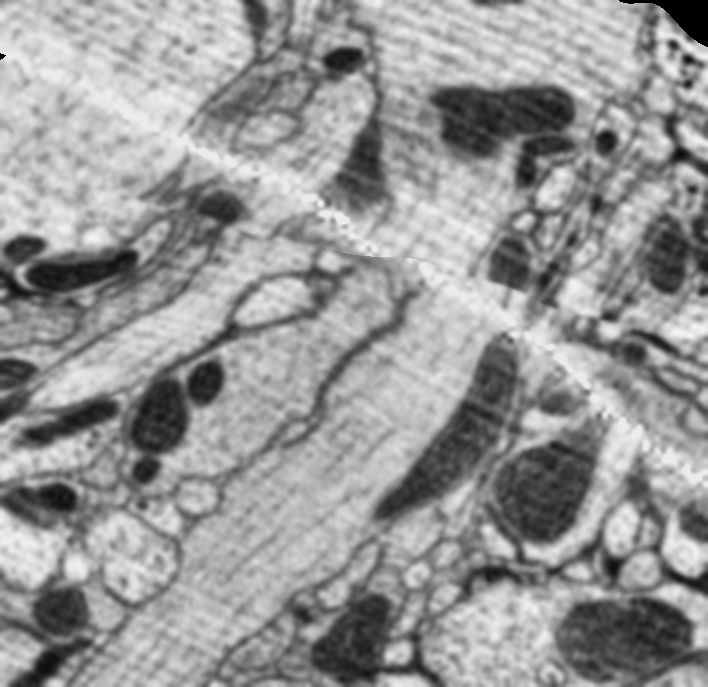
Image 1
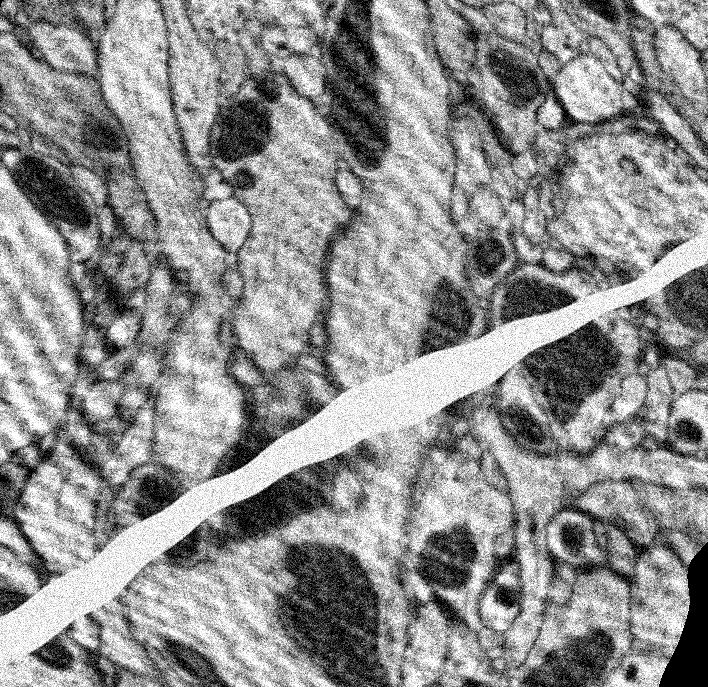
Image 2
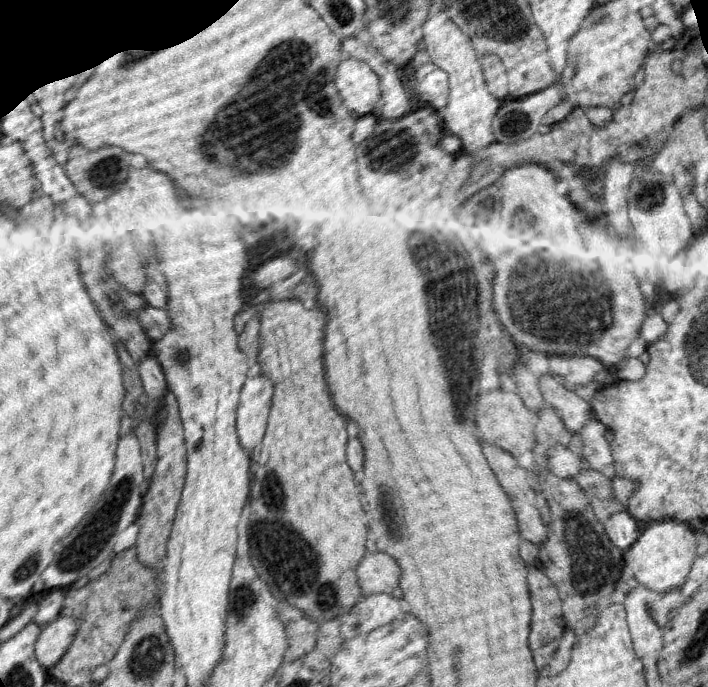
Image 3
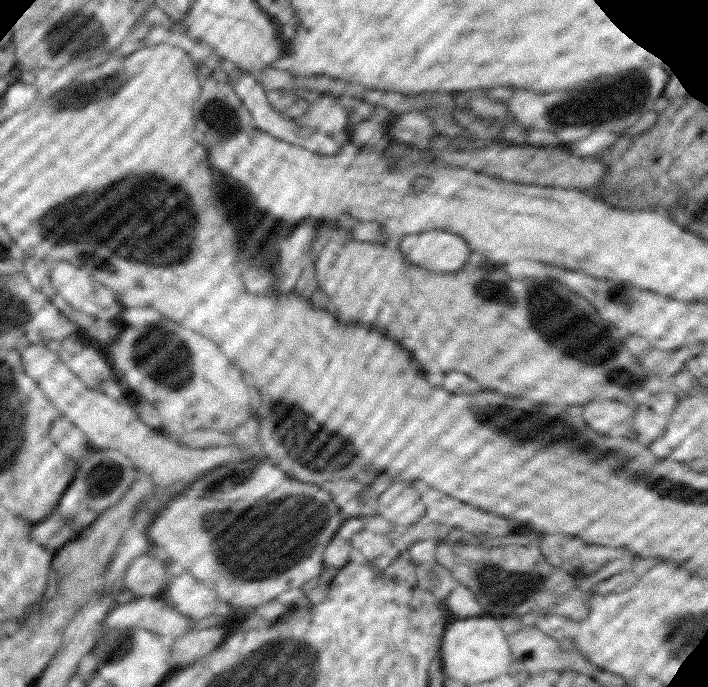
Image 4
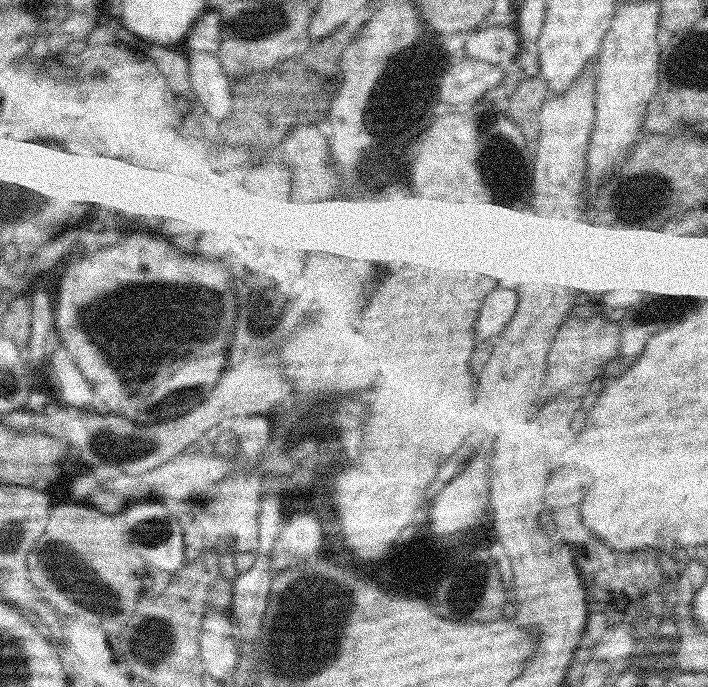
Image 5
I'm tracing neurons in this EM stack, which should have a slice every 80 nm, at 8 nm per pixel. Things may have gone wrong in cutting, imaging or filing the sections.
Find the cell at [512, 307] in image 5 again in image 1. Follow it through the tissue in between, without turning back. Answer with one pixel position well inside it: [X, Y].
[274, 298]

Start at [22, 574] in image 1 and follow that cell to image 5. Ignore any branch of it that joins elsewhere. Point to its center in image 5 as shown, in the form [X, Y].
[578, 19]

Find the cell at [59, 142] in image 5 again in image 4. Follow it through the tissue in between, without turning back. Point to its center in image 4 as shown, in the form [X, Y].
[327, 669]

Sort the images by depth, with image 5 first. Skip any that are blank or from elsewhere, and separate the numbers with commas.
5, 2, 4, 3, 1

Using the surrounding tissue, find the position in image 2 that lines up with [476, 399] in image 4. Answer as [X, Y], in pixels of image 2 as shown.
[352, 169]

